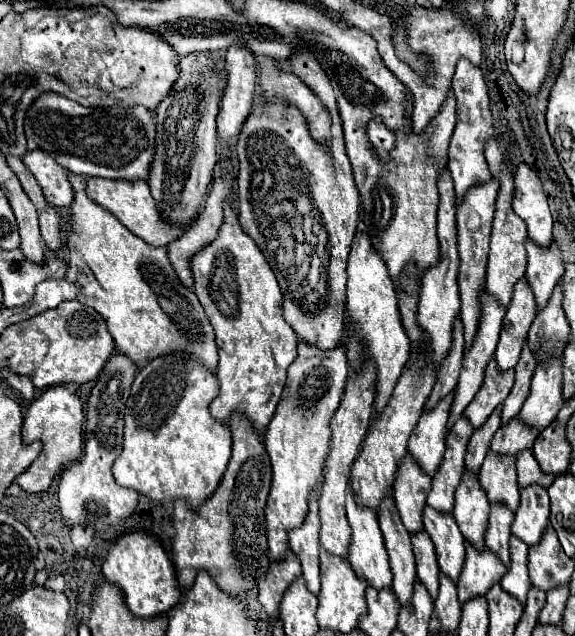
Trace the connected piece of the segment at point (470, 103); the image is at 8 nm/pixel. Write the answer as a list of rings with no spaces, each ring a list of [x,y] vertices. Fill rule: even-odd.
[[[461,58],[457,62],[457,70],[453,74],[453,92],[457,98],[457,126],[449,144],[449,170],[455,182],[457,202],[463,202],[463,196],[471,186],[487,182],[491,178],[489,164],[485,160],[485,144],[493,136],[493,116],[489,108],[489,92],[483,74],[467,58]]]

